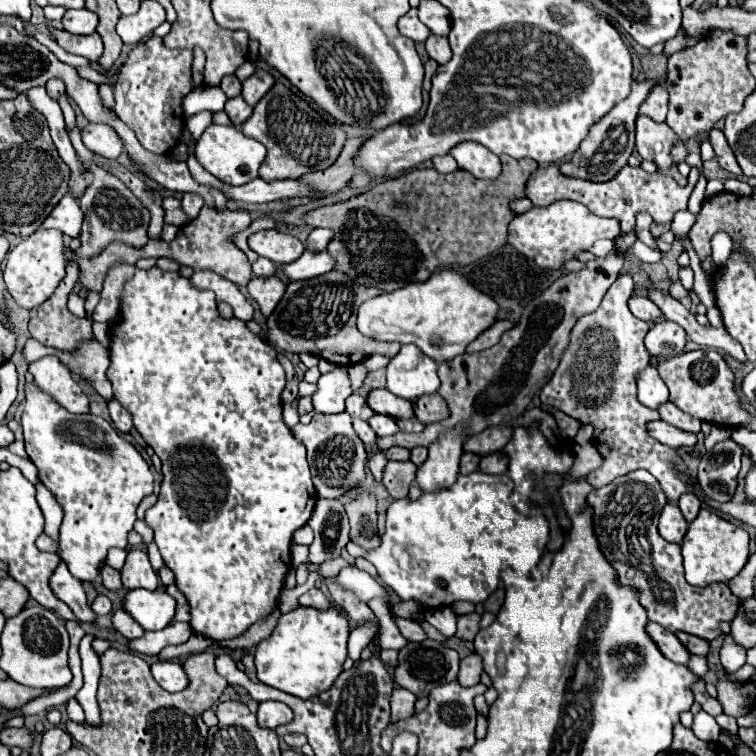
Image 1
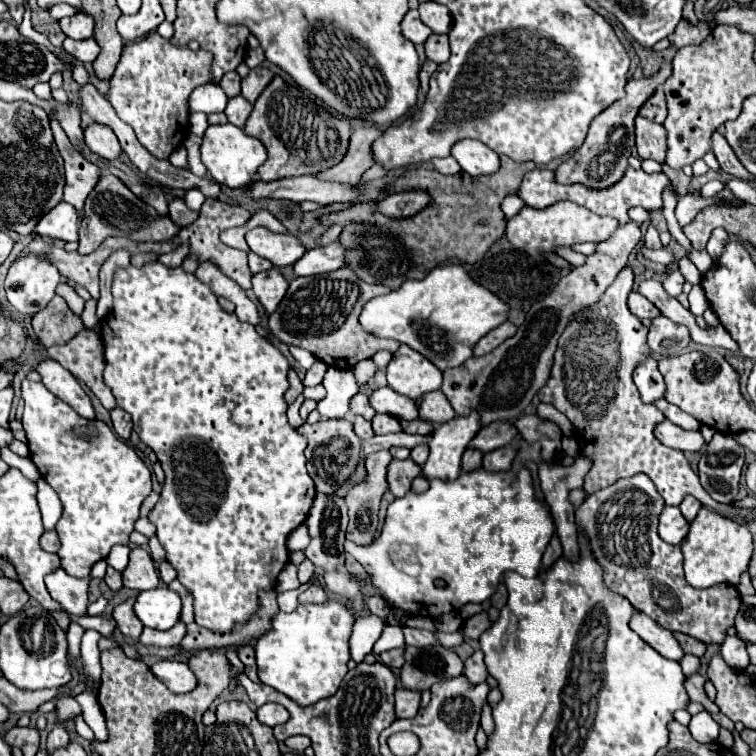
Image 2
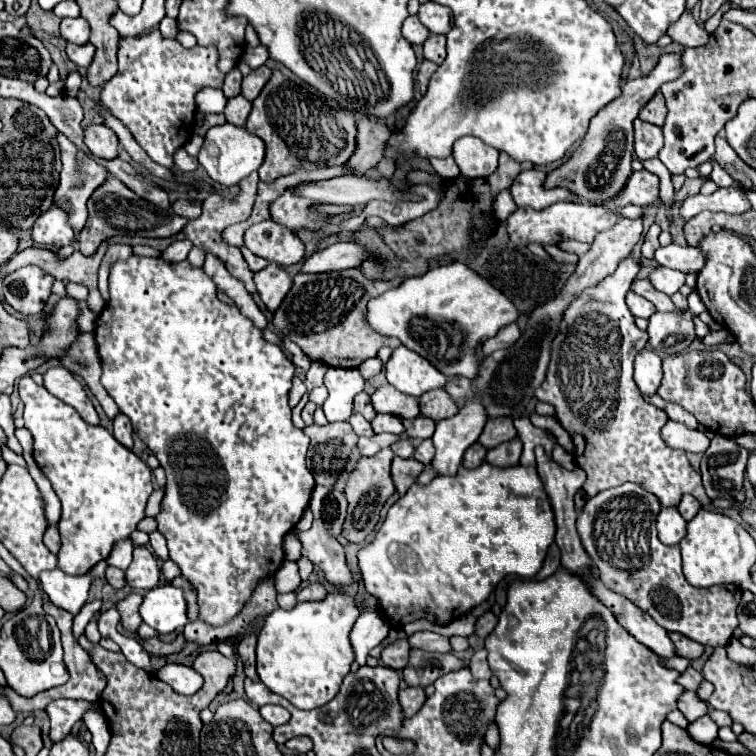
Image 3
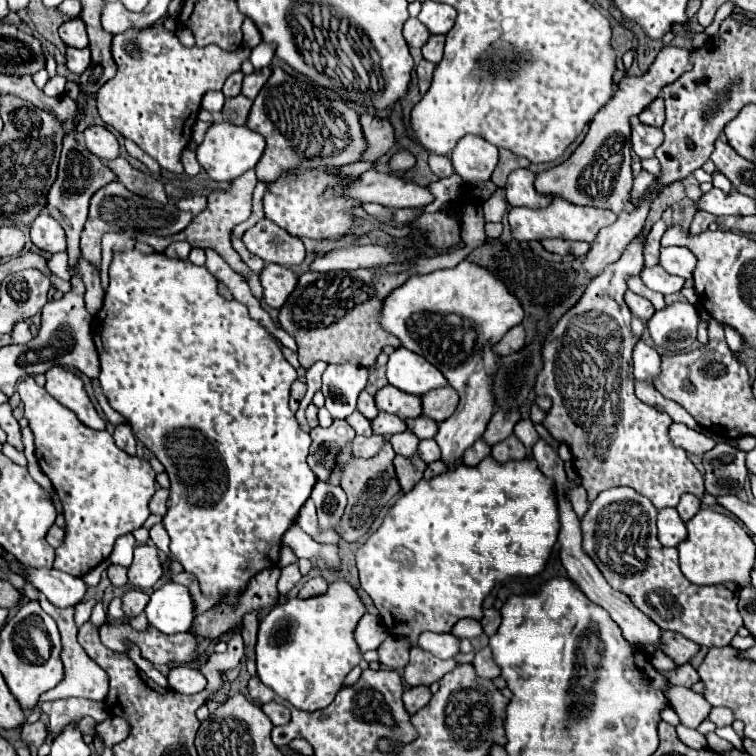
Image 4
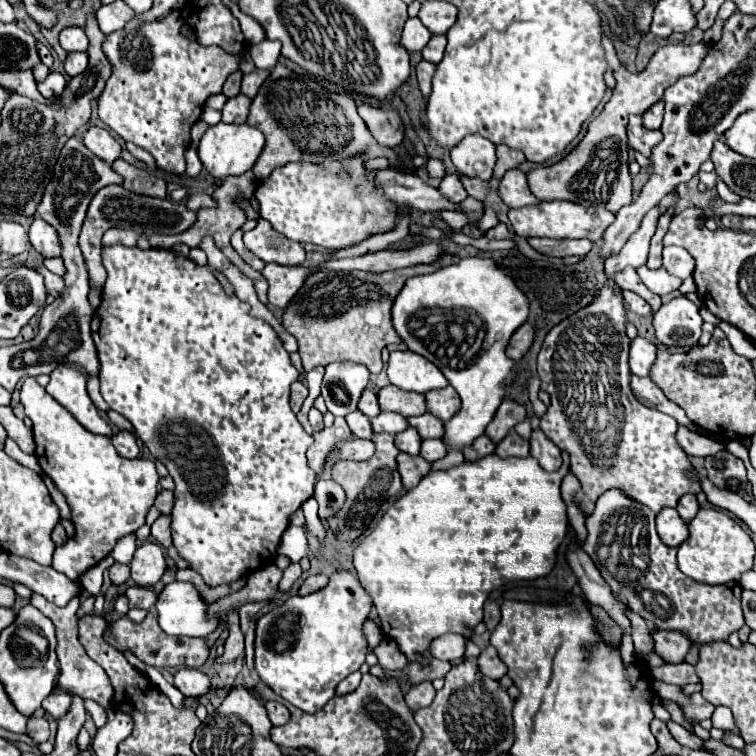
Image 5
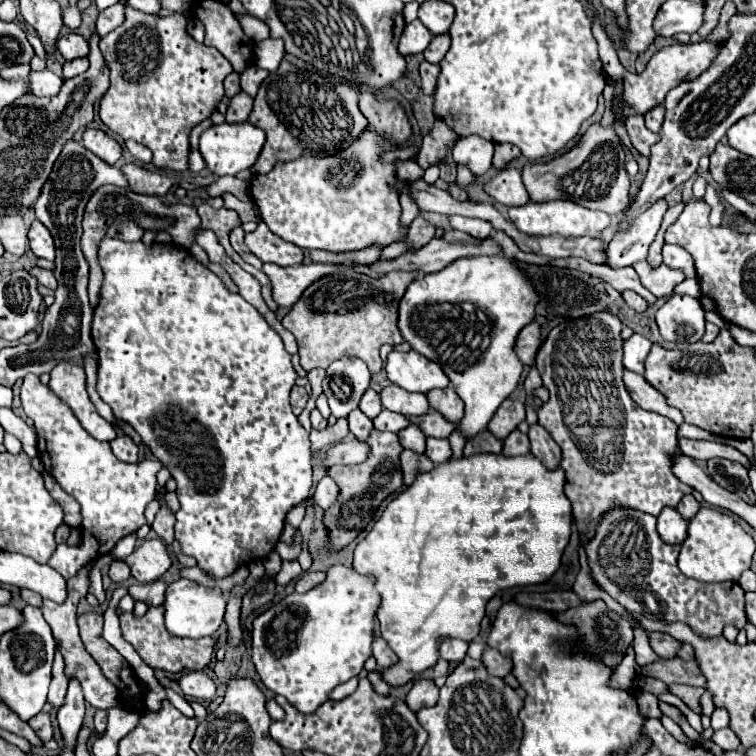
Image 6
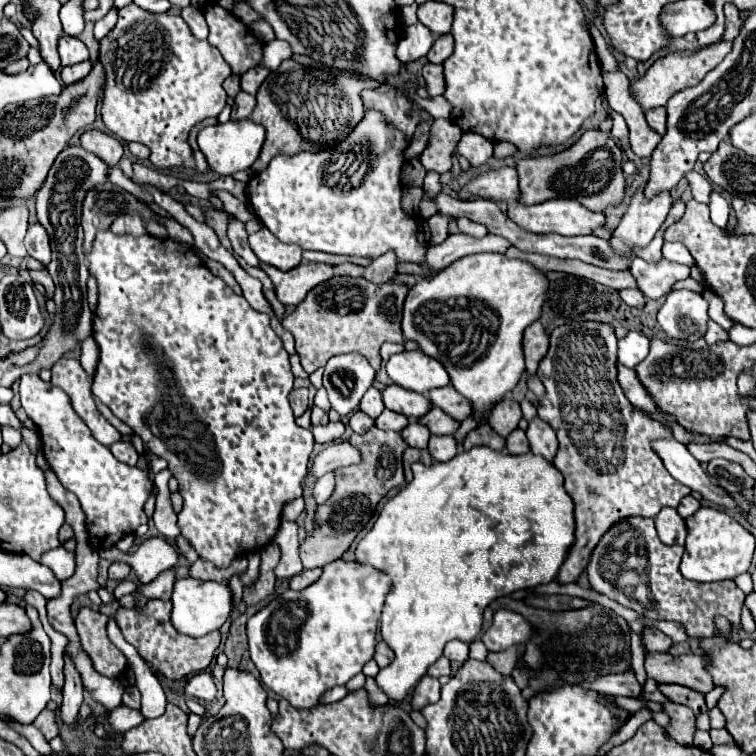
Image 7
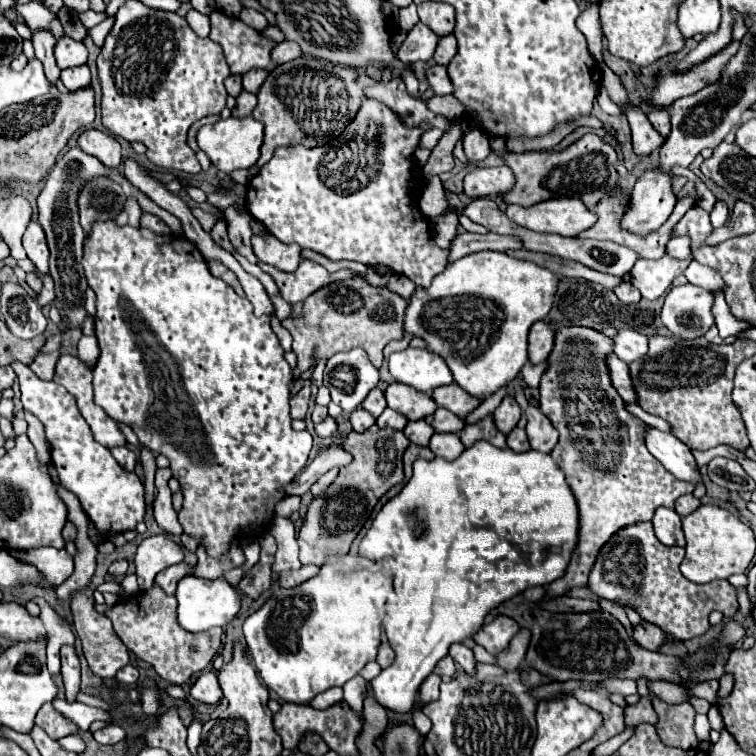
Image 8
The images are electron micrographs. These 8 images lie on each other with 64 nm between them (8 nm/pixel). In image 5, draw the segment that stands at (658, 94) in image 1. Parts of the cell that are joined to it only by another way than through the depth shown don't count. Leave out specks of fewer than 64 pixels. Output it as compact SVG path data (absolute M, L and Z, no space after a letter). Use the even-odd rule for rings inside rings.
M656 102L642 118L644 118L644 126L648 130L658 130L662 124L662 116L664 116L664 102Z

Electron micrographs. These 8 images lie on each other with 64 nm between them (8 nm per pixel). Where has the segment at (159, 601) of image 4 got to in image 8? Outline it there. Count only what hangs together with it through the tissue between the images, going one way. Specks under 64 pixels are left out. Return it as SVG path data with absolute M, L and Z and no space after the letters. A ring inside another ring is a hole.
M186 576L184 580L178 582L176 598L178 598L178 622L188 632L204 632L214 626L228 624L238 614L242 604L240 590L230 586L224 578L204 580L198 576Z

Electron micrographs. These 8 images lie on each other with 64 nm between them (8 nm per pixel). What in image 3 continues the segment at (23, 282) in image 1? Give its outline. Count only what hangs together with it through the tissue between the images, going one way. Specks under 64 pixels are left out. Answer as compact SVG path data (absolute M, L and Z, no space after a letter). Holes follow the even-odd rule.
M24 266L4 278L4 300L22 316L40 314L52 294L52 282L54 278L38 266Z

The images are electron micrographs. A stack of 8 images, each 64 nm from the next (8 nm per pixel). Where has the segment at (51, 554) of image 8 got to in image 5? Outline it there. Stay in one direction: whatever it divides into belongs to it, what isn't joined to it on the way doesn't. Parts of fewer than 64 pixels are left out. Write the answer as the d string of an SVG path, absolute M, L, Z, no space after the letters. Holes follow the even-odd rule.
M36 378L24 380L20 400L26 408L26 416L34 424L38 462L44 474L48 474L66 496L76 526L76 536L56 548L52 568L66 574L70 580L78 580L88 568L108 556L122 536L144 526L146 512L158 494L156 464L152 460L122 458L108 436L90 434L36 382Z

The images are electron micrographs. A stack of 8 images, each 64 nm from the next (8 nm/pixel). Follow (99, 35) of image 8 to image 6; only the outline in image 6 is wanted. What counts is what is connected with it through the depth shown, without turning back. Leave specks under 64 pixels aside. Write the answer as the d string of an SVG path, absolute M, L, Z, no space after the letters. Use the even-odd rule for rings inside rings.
M116 2L114 6L106 8L104 12L100 12L98 16L98 22L96 22L96 32L98 36L106 36L108 32L112 32L114 28L118 28L124 20L124 6L120 2Z

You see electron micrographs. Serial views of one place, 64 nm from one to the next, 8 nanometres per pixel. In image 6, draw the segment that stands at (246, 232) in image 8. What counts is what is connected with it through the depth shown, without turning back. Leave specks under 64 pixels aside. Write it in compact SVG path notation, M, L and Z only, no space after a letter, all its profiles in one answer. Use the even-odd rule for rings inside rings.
M242 226L232 228L232 232L230 232L230 244L232 244L232 248L242 256L244 262L252 264L254 268L262 268L262 262L260 262L260 260L250 252L250 248L244 244L244 230L242 230Z

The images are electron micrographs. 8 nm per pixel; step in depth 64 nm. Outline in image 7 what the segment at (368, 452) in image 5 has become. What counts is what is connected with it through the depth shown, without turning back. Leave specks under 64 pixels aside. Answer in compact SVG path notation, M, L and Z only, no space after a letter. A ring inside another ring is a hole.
M338 440L330 446L326 446L312 462L312 468L310 468L310 476L314 478L320 478L324 476L326 472L332 472L340 466L350 466L350 464L358 464L360 462L360 452L348 444L348 440Z

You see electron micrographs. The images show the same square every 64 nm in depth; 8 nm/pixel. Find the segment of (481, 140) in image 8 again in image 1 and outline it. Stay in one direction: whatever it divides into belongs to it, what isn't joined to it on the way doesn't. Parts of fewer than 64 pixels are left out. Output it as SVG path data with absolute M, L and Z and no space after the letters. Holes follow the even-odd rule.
M462 142L450 150L458 166L476 178L496 178L500 174L500 158L476 142Z

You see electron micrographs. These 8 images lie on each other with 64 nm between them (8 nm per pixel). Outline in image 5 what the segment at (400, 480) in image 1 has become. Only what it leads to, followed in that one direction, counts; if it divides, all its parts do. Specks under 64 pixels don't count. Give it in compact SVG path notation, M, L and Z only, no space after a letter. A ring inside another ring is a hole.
M406 452L398 454L398 470L402 476L402 484L406 490L414 488L414 484L418 484L422 480L422 476L426 476L430 472L432 464L428 460L424 460L422 456L410 456Z

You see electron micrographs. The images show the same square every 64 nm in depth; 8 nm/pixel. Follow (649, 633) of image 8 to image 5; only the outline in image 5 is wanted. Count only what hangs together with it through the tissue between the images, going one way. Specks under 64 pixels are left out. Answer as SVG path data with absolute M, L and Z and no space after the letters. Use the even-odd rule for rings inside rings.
M656 630L656 632L652 632L652 640L654 640L654 652L670 664L682 662L688 648L692 646L690 640L686 636L680 636L678 632Z

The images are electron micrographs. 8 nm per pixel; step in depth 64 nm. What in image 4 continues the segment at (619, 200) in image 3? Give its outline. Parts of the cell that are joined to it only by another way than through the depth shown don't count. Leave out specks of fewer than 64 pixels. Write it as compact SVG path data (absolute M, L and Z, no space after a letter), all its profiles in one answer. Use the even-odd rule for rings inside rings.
M642 170L636 178L634 178L634 188L632 188L632 200L638 200L638 198L644 198L650 190L650 186L654 184L654 176L646 170Z

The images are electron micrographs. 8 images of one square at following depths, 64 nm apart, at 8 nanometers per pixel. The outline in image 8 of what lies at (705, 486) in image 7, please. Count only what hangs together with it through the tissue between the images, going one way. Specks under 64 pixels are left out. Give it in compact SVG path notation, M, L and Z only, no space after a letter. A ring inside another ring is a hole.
M648 428L644 432L644 442L652 456L668 468L668 472L674 472L674 476L692 484L700 482L700 472L696 468L690 448L686 448L686 444L682 444L674 434Z

